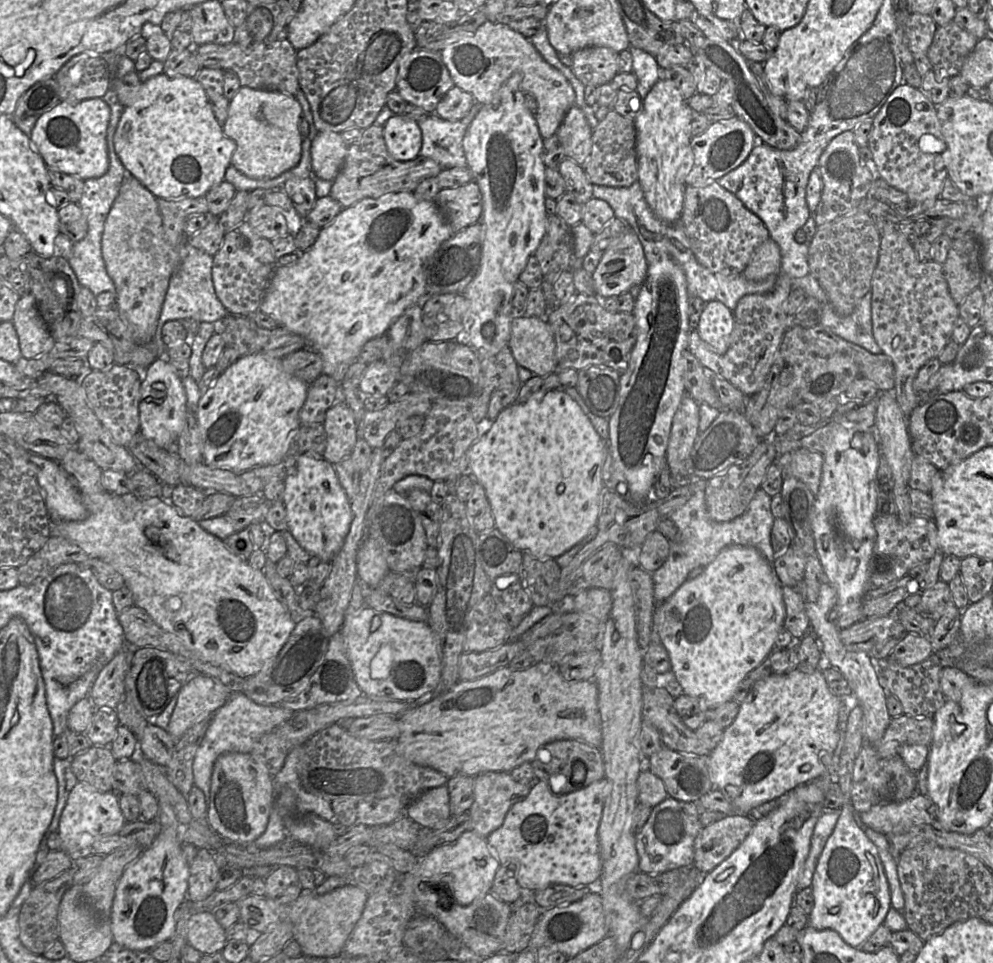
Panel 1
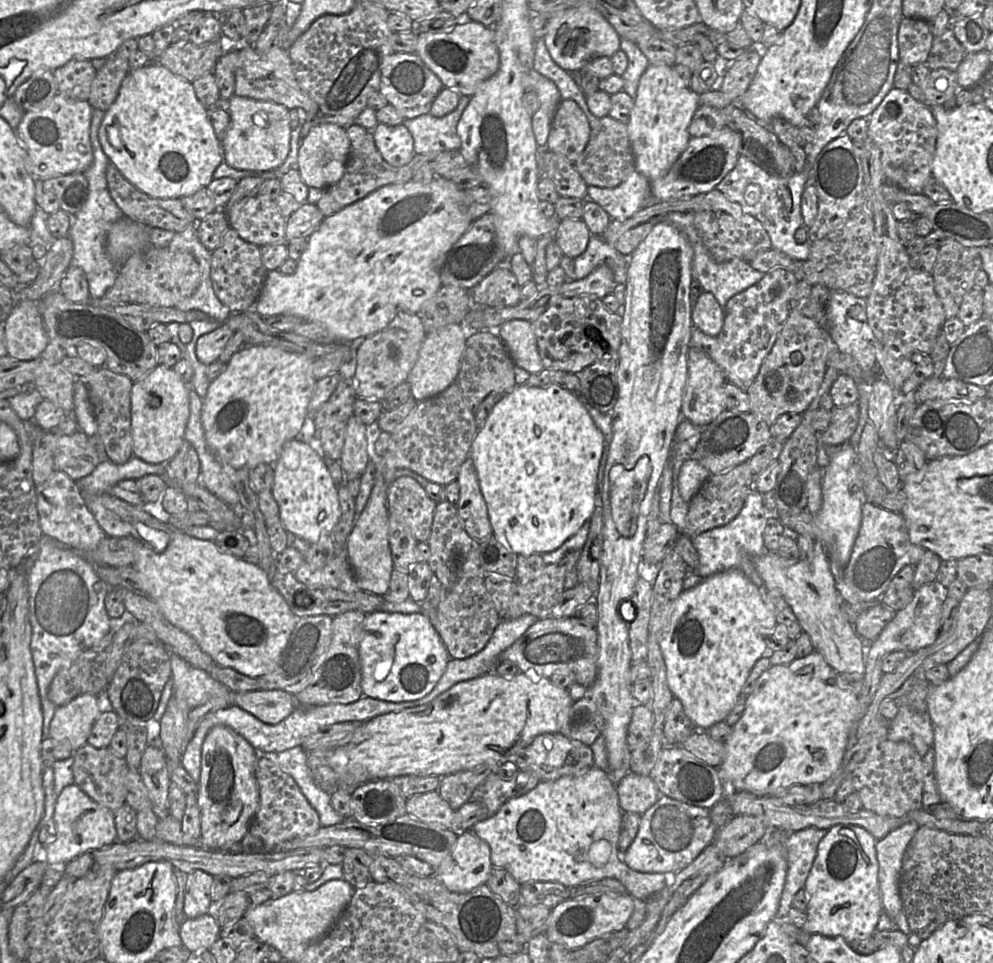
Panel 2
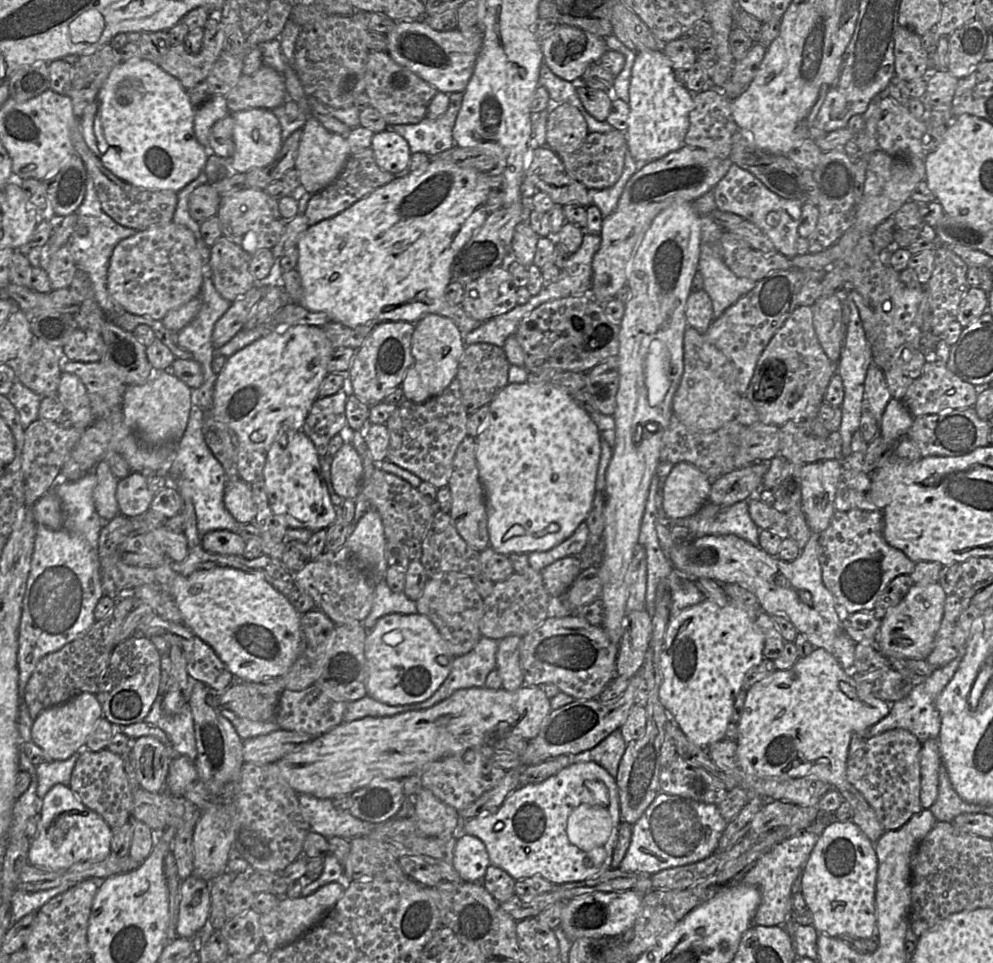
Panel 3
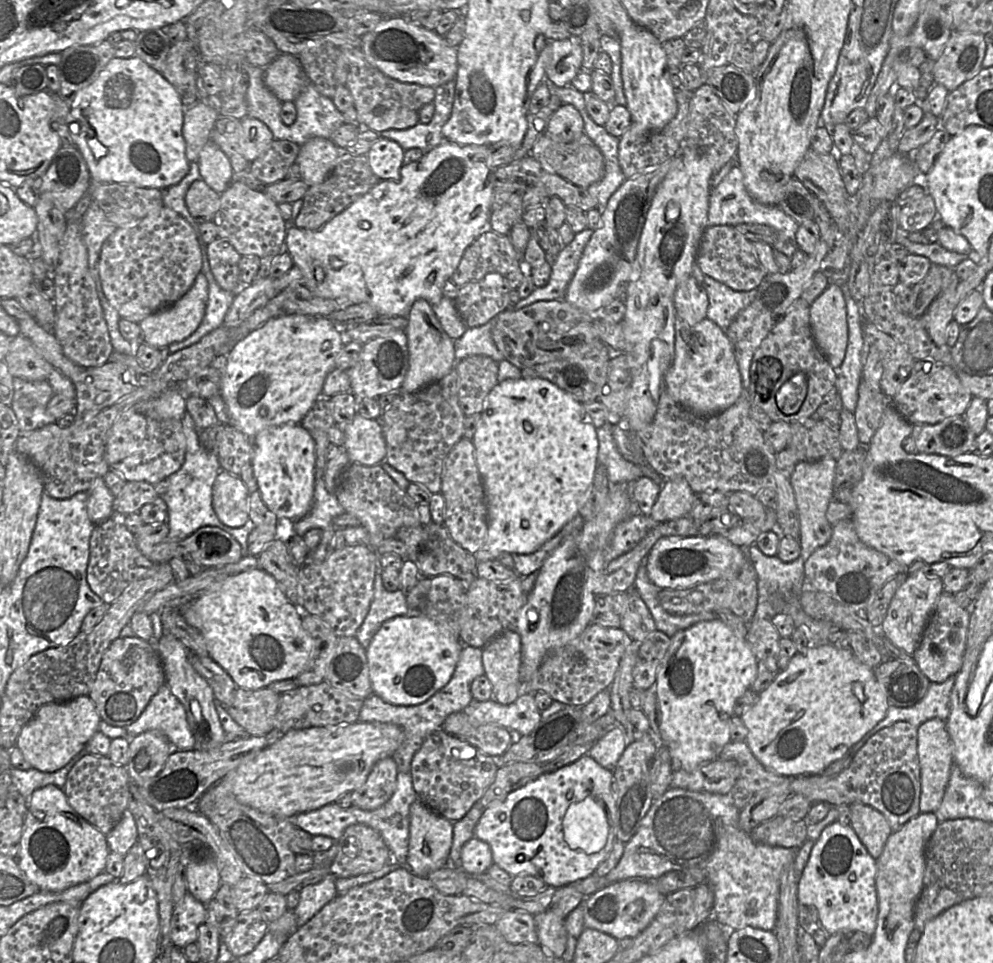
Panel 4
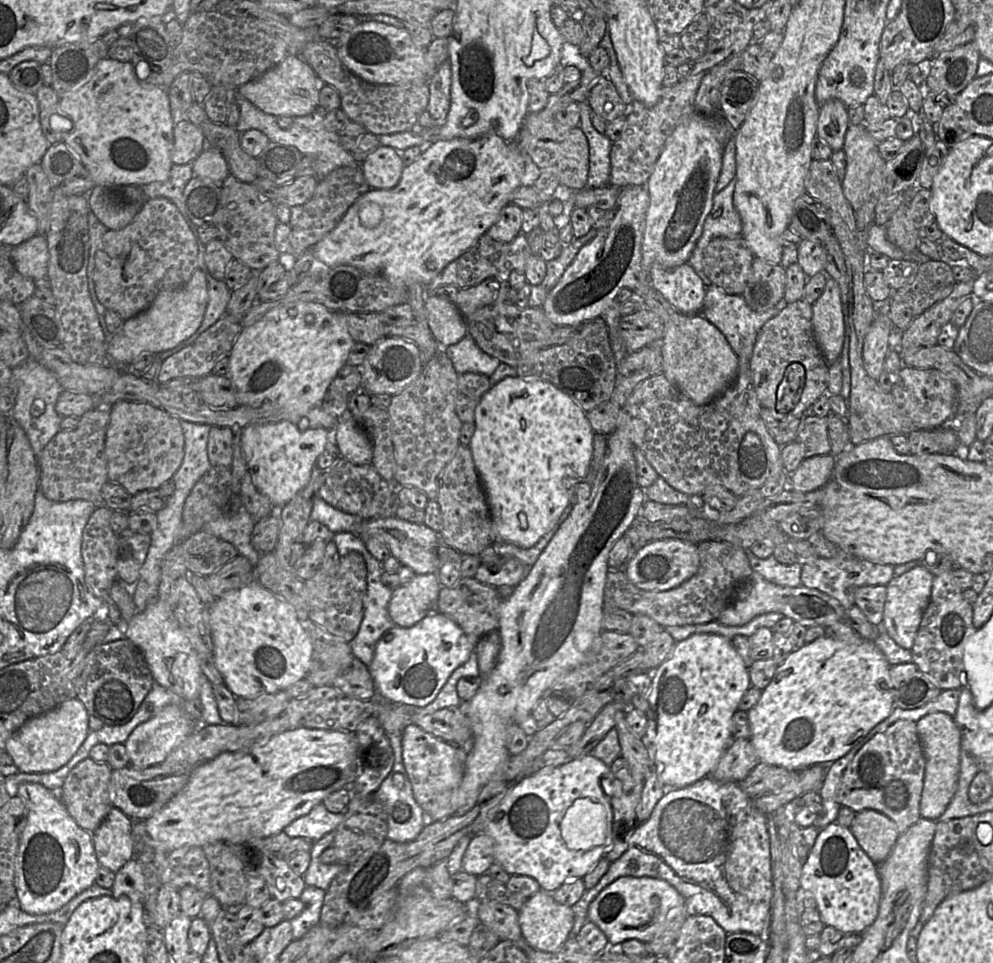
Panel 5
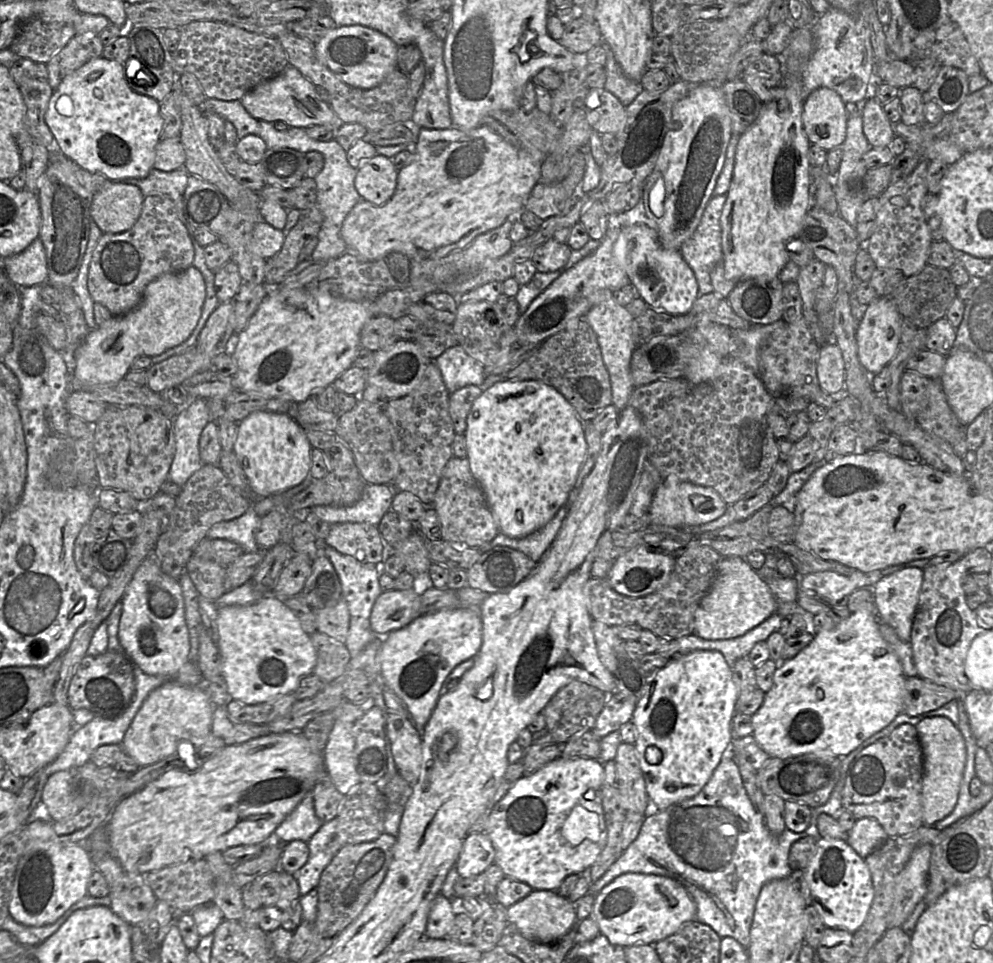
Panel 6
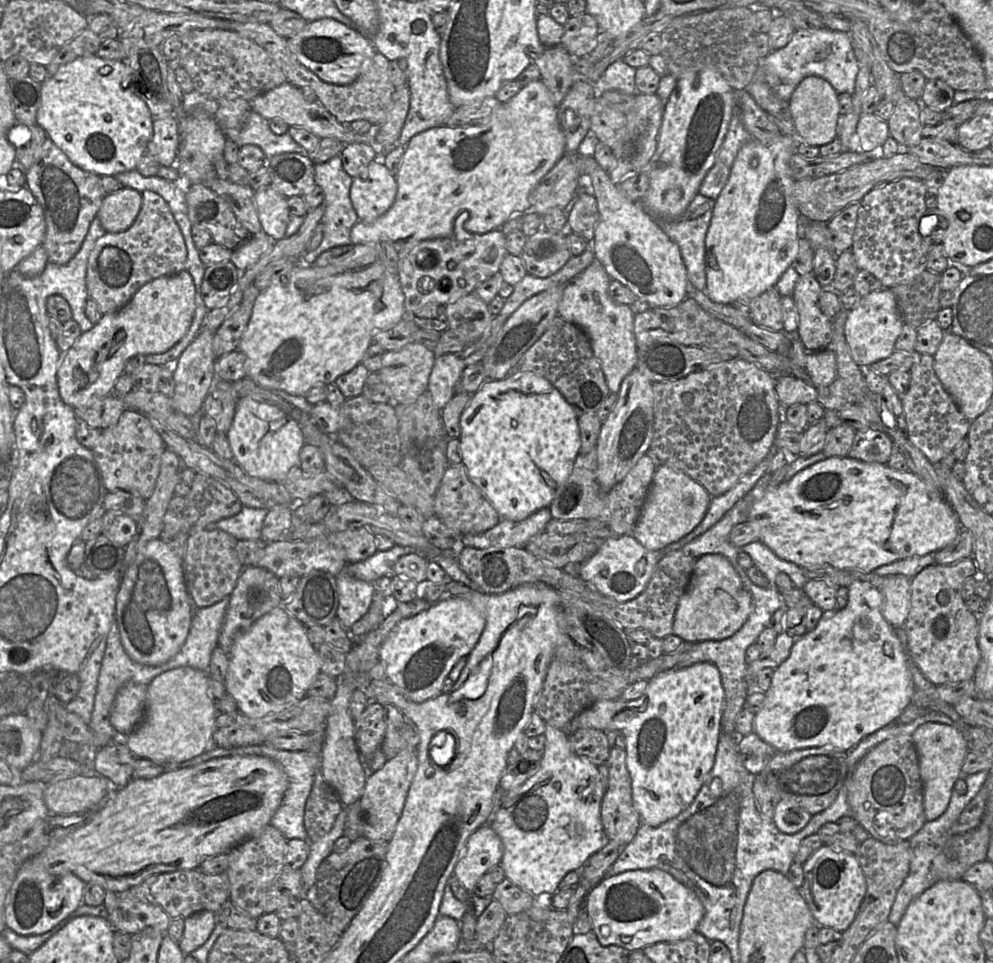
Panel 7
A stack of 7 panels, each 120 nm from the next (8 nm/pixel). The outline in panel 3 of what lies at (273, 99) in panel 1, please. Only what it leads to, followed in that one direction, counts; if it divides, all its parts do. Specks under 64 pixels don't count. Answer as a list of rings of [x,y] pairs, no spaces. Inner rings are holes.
[[[252,108],[229,114],[234,120],[235,151],[230,157],[233,170],[246,173],[252,168],[264,167],[272,163],[283,143],[281,125],[273,112],[264,108]]]

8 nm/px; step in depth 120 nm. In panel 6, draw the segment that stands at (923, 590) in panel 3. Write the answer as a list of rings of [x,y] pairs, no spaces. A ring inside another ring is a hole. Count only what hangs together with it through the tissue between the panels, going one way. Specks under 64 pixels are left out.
[[[908,567],[883,576],[874,586],[878,618],[890,625],[903,641],[911,639],[924,571]]]

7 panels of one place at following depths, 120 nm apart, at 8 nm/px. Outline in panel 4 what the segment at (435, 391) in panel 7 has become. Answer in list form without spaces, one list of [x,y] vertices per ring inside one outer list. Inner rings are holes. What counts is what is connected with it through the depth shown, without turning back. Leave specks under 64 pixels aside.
[[[494,318],[484,325],[467,328],[460,338],[454,340],[456,363],[472,355],[484,355],[501,362],[504,357],[492,338],[493,326]]]

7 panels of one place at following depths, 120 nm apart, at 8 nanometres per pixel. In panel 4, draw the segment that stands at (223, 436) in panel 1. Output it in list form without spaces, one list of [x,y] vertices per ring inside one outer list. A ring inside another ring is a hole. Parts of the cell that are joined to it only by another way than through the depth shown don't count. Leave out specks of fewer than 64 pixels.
[[[282,314],[271,318],[256,330],[250,332],[240,340],[228,353],[227,364],[224,374],[221,376],[220,395],[228,408],[229,424],[242,432],[253,441],[254,437],[263,429],[283,424],[298,424],[310,410],[314,402],[321,397],[322,387],[327,374],[334,368],[335,357],[344,344],[343,333],[327,317],[315,317],[298,314]]]

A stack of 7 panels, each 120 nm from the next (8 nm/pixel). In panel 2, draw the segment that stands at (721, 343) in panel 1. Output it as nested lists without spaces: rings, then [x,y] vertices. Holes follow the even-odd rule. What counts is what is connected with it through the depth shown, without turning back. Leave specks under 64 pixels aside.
[[[704,291],[692,306],[691,320],[693,328],[708,336],[717,336],[723,327],[724,308],[713,294]]]

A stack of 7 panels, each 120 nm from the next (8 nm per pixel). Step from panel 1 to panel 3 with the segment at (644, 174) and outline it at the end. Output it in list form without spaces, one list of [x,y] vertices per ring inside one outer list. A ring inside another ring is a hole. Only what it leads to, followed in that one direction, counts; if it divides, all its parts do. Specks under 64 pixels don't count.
[[[662,50],[636,53],[629,86],[630,113],[625,133],[628,151],[638,164],[645,164],[685,145],[694,94],[676,81],[672,64]]]

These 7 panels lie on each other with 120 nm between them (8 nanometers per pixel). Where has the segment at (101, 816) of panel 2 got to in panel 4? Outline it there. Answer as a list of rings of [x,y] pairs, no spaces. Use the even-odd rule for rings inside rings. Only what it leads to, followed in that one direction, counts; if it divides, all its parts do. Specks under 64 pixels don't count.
[[[47,785],[27,799],[18,866],[41,892],[61,892],[105,872],[110,850],[106,835],[82,818],[68,803],[62,788]]]

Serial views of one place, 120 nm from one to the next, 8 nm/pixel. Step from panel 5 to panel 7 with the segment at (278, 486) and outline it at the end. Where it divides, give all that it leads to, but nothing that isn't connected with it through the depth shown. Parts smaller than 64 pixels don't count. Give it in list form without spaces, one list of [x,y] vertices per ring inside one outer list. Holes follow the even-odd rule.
[[[249,396],[238,398],[227,437],[234,461],[250,476],[275,482],[283,479],[291,468],[300,466],[299,454],[305,444],[302,430],[295,420],[275,405]]]

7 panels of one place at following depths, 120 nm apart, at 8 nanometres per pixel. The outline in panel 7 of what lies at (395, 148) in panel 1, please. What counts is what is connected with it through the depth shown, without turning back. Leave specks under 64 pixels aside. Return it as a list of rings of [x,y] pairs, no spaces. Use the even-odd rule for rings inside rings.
[[[376,158],[353,178],[350,199],[360,221],[372,223],[393,205],[397,180],[380,158]]]

